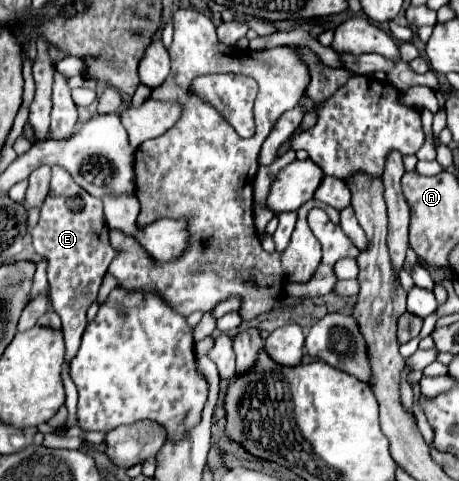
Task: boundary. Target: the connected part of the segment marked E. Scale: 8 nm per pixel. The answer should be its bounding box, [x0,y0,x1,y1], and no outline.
[31,166,117,364]

